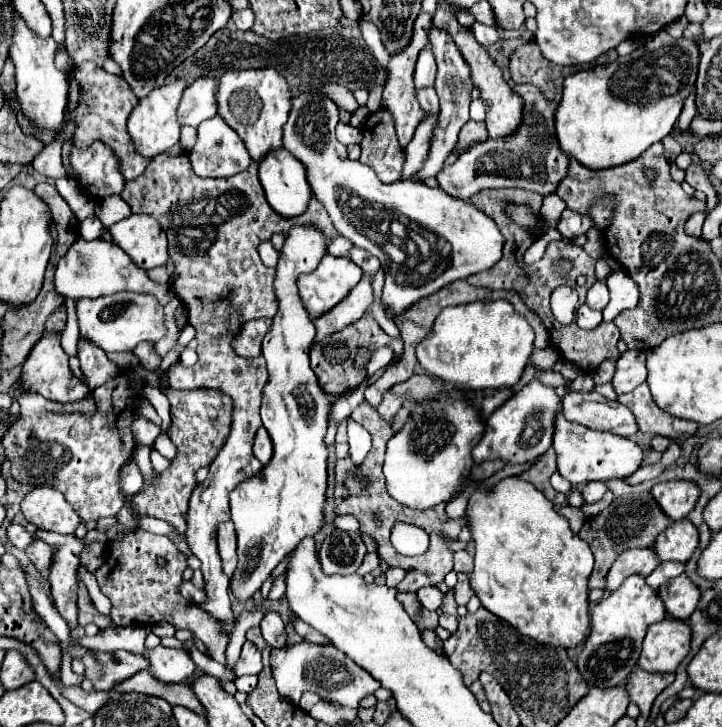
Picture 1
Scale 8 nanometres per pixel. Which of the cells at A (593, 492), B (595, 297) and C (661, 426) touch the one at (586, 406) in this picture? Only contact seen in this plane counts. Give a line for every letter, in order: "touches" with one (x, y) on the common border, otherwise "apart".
A: apart
B: apart
C: touches (631, 411)

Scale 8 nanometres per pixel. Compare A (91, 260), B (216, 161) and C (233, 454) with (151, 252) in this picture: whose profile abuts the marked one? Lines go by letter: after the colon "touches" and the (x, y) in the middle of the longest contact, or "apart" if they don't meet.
A: touches (127, 256)
B: apart
C: touches (160, 226)

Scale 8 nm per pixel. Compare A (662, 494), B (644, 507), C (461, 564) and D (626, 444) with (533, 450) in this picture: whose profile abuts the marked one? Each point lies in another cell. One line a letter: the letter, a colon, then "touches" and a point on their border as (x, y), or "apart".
A: apart
B: apart
C: apart
D: touches (554, 428)

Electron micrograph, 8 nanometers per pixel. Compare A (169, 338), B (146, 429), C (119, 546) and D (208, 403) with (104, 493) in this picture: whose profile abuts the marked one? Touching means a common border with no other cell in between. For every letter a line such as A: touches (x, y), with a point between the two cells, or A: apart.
A: apart
B: touches (133, 431)
C: apart
D: touches (120, 508)

